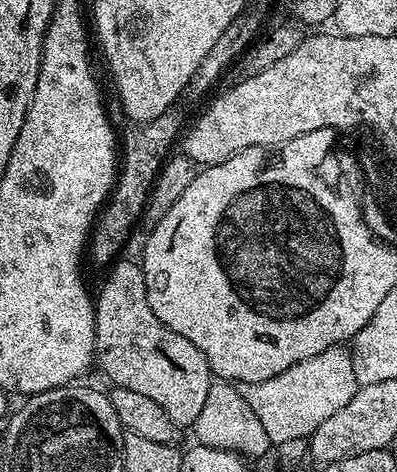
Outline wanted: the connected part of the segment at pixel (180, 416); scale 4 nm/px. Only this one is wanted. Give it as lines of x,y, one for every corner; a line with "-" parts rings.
120,257
107,268
108,276
95,296
96,305
96,358
108,374
109,384
130,389
150,397
162,405
181,429
188,429
198,421
202,405
214,382
206,357
186,337
174,333
150,309
146,297
146,277
139,262

